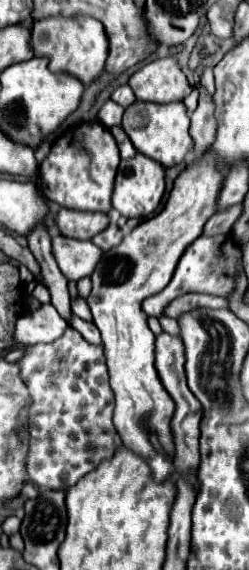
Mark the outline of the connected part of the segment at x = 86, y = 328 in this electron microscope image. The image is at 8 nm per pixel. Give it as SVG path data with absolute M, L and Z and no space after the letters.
M72 315L72 319L70 319L70 323L72 323L72 327L88 341L88 343L92 343L92 345L102 345L102 339L100 339L100 335L98 335L98 329L94 327L94 323L88 323L88 321L82 321L80 317L76 317L76 315Z

